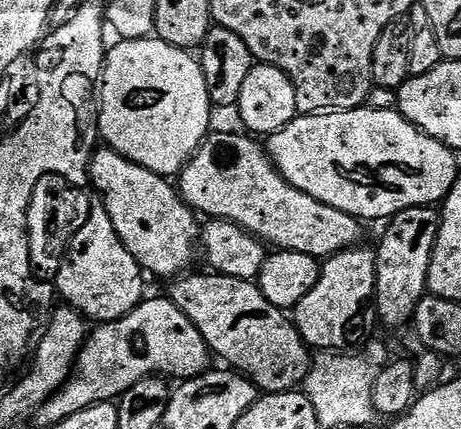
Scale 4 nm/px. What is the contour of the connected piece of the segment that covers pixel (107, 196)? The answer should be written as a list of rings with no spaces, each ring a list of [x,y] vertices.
[[[100,148],[88,165],[88,177],[91,185],[96,185],[99,201],[103,202],[122,244],[126,244],[141,270],[172,280],[189,269],[192,257],[195,254],[197,257],[202,230],[198,222],[196,226],[196,211],[180,197],[179,189],[173,183],[171,186],[165,175],[134,164],[116,150]]]

